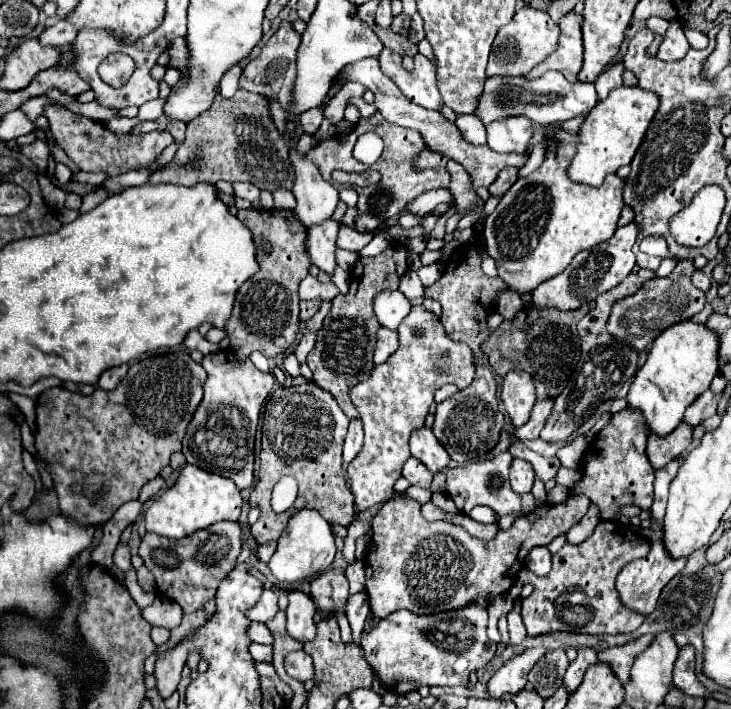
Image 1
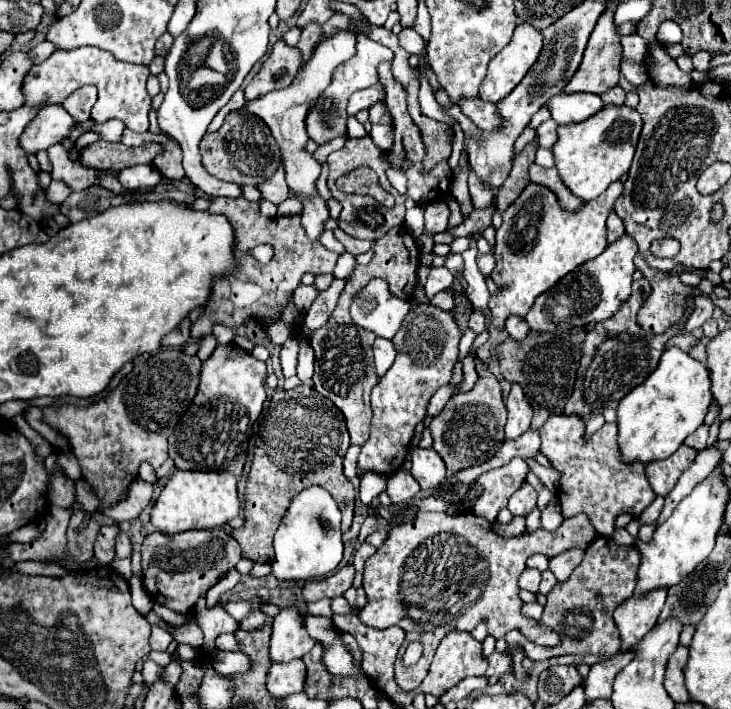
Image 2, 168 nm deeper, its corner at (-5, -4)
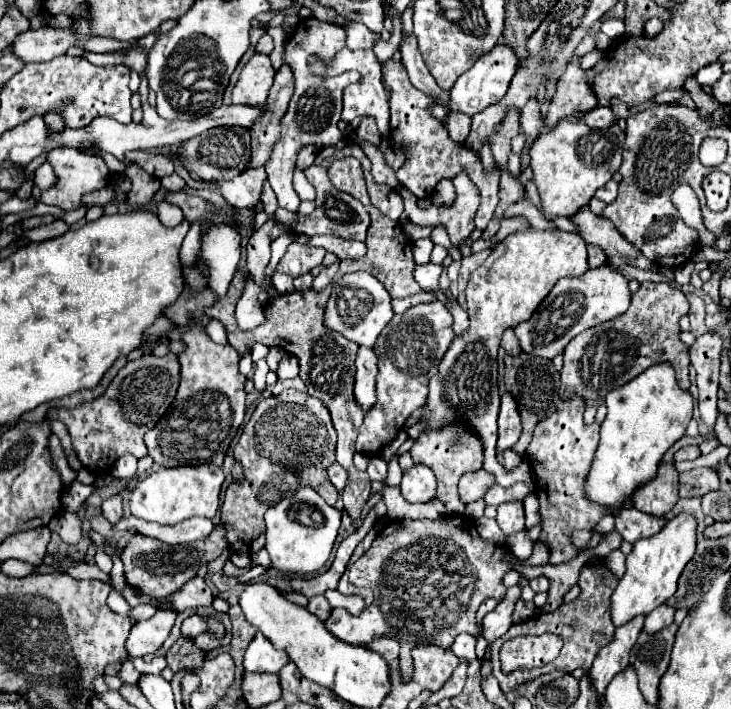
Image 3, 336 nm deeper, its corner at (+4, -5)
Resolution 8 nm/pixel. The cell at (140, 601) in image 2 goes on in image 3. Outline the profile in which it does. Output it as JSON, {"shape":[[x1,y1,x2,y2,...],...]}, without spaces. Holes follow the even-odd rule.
{"shape":[[113,558,113,570,111,570,111,584,117,592,121,592,127,582,125,582,125,576,123,576,123,562,121,558]]}

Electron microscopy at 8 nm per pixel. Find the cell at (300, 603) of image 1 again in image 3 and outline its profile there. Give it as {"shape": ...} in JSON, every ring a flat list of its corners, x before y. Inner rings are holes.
{"shape":[[257,632,245,652,243,666,245,666,245,672,277,672,287,662,289,662,289,656,285,654,285,650,277,650,269,642,269,638]]}

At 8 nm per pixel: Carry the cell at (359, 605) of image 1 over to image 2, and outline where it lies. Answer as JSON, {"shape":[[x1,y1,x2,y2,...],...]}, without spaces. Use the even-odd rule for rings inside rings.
{"shape":[[334,597,330,601,330,607,334,613,352,613,353,615,358,616,360,611,354,606,348,605,348,601,344,597]]}

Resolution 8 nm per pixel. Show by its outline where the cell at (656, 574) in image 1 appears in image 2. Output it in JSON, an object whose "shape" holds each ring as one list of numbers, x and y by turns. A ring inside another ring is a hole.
{"shape":[[658,589,642,599,630,597,614,611,614,623,622,637,620,651,632,651,634,645,642,641,642,637,656,625,658,615,666,601,666,589]]}

